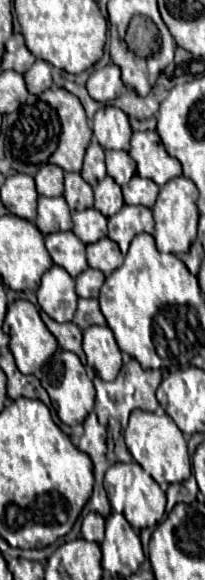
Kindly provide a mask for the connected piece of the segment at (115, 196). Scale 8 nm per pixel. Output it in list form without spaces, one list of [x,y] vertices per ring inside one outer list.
[[[110,176],[100,180],[100,184],[94,188],[94,198],[96,198],[94,208],[98,212],[102,212],[104,216],[112,216],[112,214],[116,214],[124,206],[122,190]]]

